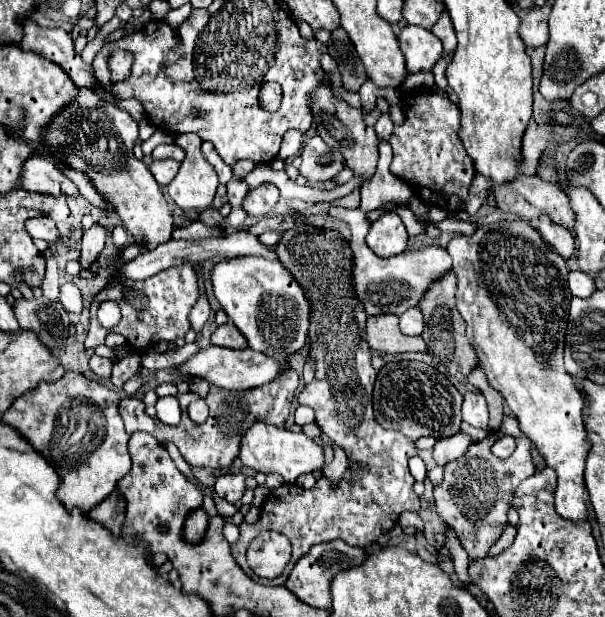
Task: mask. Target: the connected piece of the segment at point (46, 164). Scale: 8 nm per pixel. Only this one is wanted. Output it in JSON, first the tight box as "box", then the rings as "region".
{"box":[21,156,77,194],"region":[[[29,156],[21,168],[21,188],[29,192],[43,194],[75,194],[77,186],[69,182],[69,178],[57,170],[57,166],[45,158]]]}

